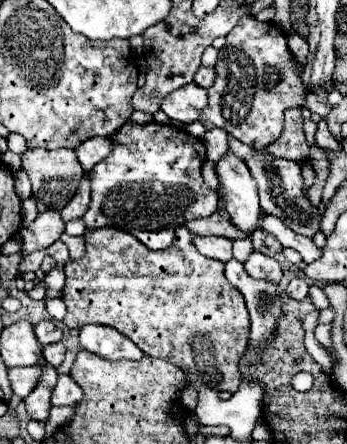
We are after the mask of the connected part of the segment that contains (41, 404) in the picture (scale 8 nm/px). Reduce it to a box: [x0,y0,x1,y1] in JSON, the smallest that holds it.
[23,362,57,424]

